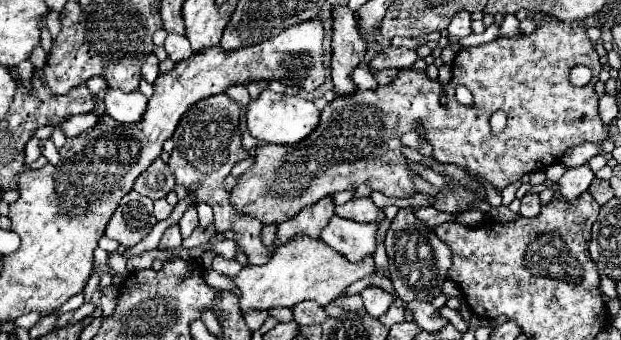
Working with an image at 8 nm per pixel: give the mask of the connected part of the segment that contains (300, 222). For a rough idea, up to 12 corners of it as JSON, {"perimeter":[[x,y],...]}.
{"perimeter":[[333,198],[303,208],[279,224],[277,246],[299,232],[319,238],[333,216]]}

